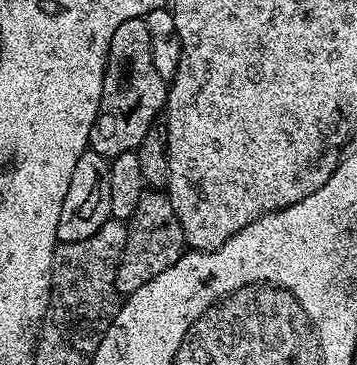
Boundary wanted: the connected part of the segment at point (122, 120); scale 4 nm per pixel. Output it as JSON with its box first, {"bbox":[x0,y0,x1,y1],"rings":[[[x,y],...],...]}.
{"bbox":[89,18,168,161],"rings":[[[143,18],[121,21],[121,25],[113,29],[113,37],[109,41],[107,67],[103,71],[101,105],[89,133],[90,150],[96,151],[108,161],[126,151],[138,152],[141,141],[145,141],[145,133],[156,124],[158,119],[155,118],[158,115],[160,118],[164,114],[167,106],[168,86],[168,80],[163,79],[161,73],[157,73],[153,65],[153,53],[149,53],[149,29],[145,29]]]}

